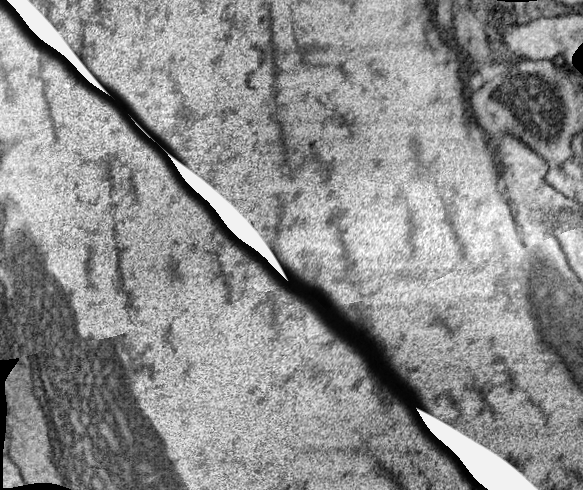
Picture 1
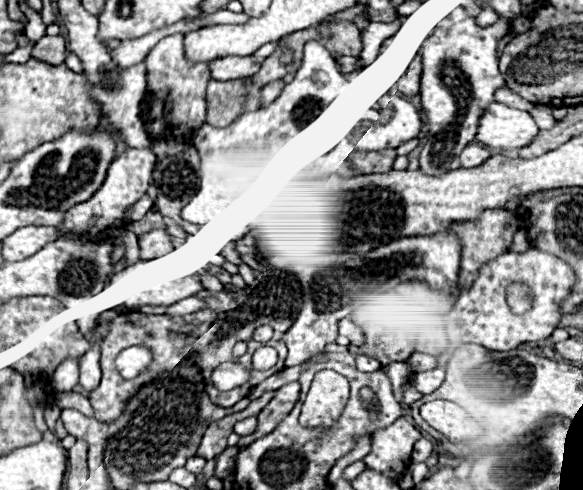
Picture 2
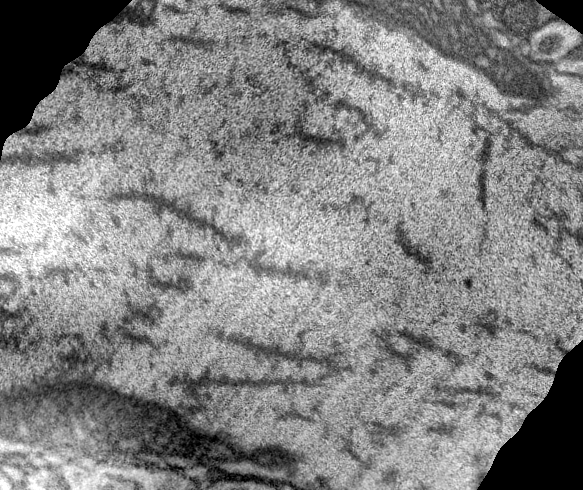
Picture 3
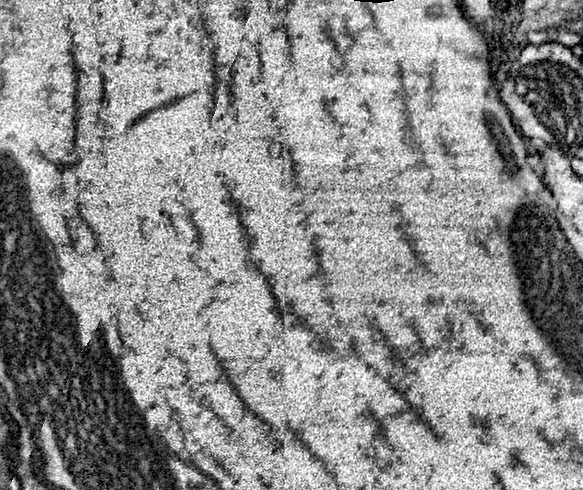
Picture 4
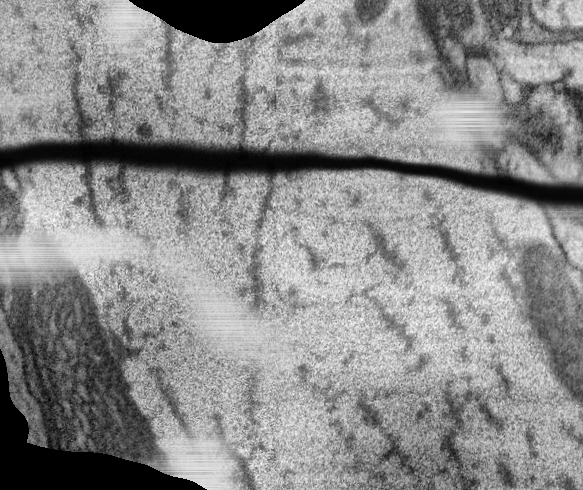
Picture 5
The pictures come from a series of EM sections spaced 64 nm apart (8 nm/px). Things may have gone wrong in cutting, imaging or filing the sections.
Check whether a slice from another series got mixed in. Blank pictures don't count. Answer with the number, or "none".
2

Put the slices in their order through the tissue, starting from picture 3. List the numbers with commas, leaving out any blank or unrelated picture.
3, 4, 1, 5

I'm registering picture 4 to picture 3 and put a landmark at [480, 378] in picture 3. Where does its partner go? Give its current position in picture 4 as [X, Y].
[295, 6]

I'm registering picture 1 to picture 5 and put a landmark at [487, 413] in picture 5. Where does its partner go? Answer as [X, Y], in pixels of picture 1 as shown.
[503, 421]

